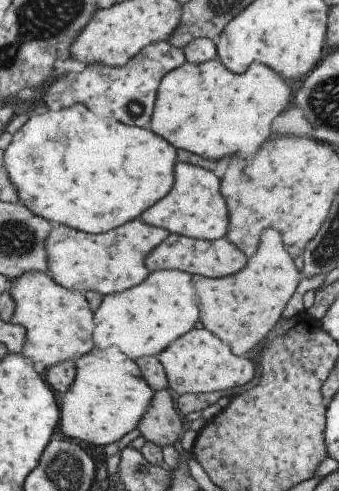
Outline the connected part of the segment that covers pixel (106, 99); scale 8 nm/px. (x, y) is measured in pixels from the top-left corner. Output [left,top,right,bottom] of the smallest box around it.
[43,41,185,128]

